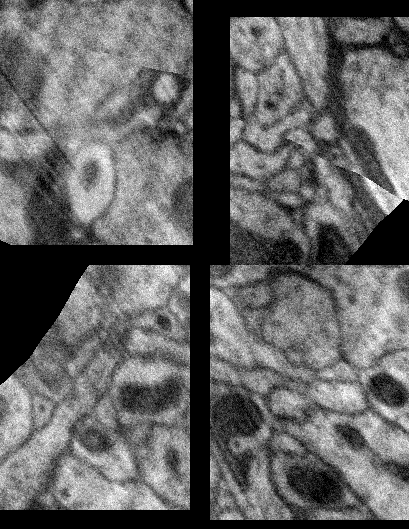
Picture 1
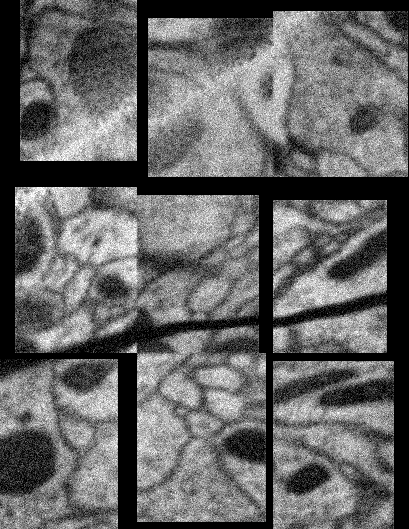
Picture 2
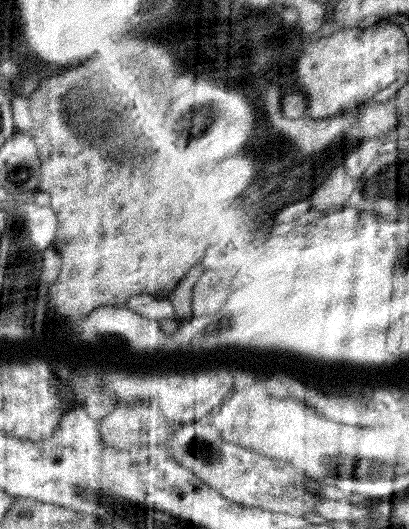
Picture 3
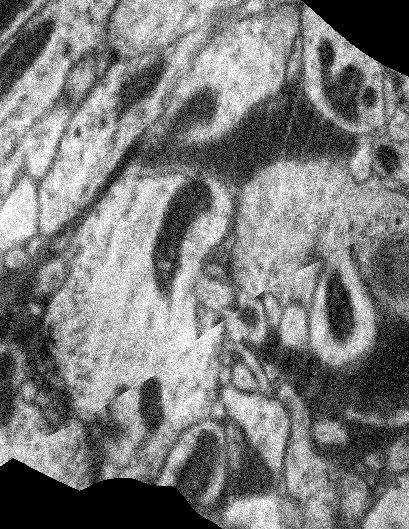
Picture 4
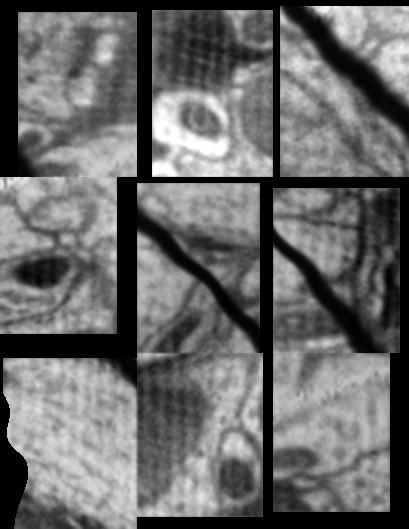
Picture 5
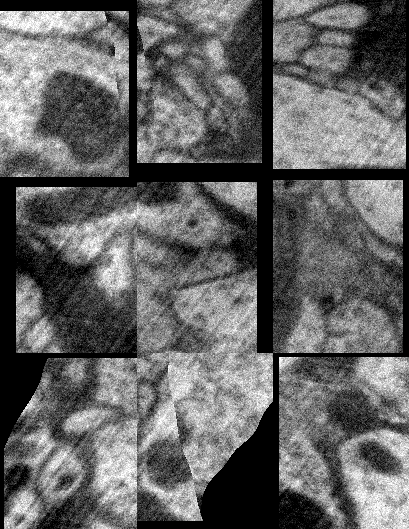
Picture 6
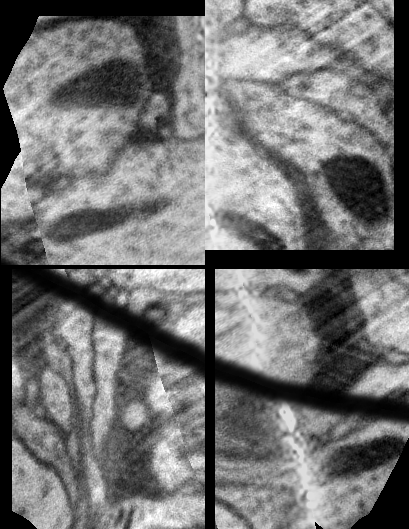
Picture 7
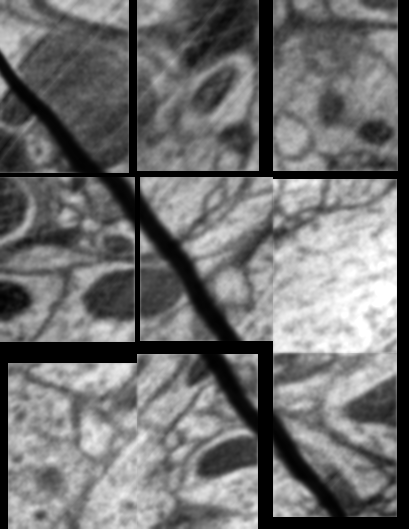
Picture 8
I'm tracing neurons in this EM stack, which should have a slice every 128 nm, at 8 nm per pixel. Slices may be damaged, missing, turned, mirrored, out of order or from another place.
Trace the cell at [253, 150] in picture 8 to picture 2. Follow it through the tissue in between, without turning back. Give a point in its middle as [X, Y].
[281, 218]

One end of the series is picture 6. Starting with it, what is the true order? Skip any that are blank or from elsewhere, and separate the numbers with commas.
6, 7, 4, 3, 5, 8, 2, 1

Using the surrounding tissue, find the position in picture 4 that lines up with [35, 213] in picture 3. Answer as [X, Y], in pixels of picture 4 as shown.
[351, 160]

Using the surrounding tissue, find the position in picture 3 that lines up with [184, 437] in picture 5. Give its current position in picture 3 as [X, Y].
[74, 123]

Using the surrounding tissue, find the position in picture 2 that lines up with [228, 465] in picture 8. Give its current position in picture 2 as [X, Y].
[235, 456]

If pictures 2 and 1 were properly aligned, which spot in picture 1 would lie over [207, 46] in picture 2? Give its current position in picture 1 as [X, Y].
[30, 175]

